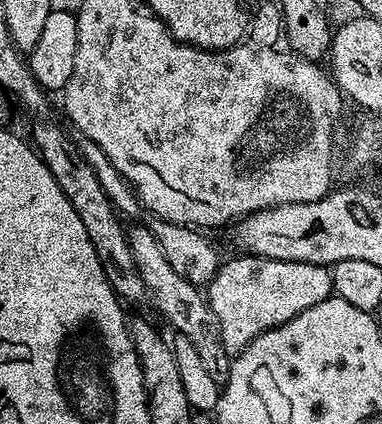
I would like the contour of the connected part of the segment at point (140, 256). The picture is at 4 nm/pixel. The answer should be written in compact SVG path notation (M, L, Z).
M146 225L131 227L128 232L130 249L133 252L133 260L137 263L141 278L149 292L151 301L157 310L168 320L169 324L179 335L188 338L195 347L196 354L203 360L208 374L221 388L228 380L230 373L231 355L223 346L222 331L219 330L219 319L212 313L210 303L205 299L203 291L192 283L189 283L183 275L177 274L176 270L168 263L164 256L163 247L155 238L153 231Z

